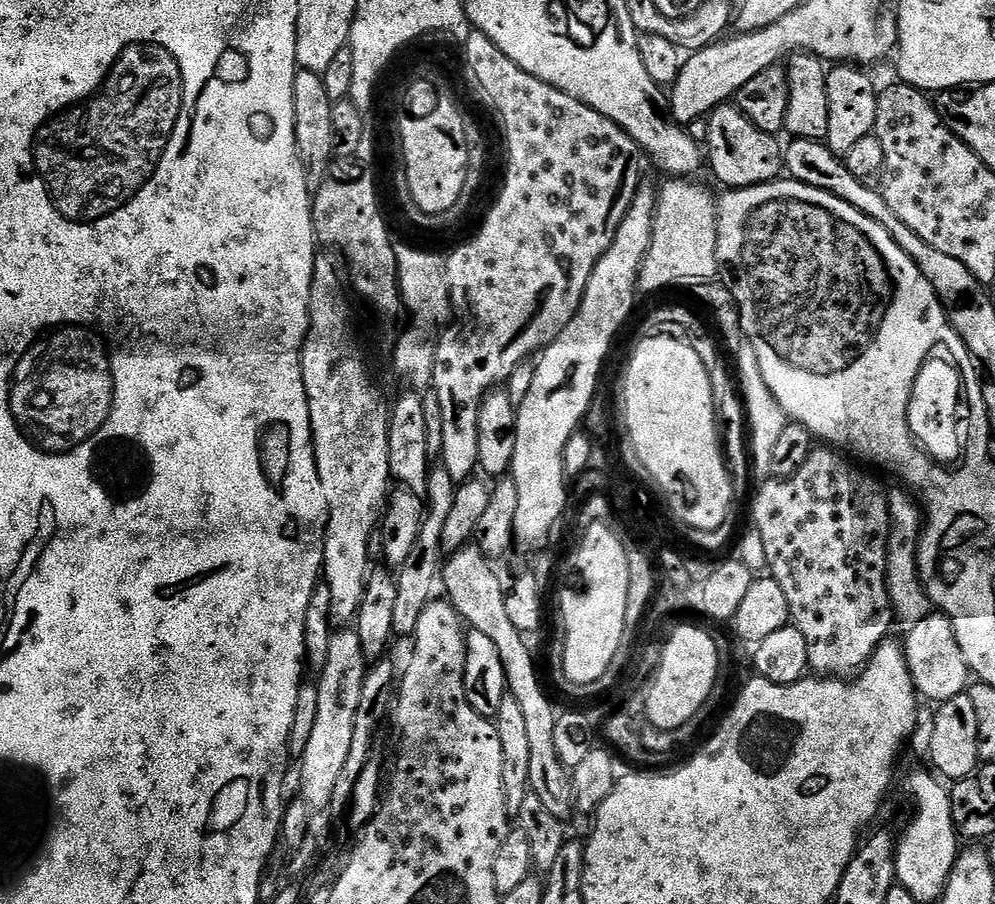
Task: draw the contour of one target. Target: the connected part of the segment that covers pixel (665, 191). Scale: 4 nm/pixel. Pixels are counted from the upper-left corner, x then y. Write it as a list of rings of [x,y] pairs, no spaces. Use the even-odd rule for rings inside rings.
[[[668,178],[665,179],[665,184],[662,183],[658,188],[658,197],[656,200],[656,225],[654,226],[654,238],[650,250],[644,259],[644,265],[640,271],[640,282],[638,285],[639,291],[644,292],[660,292],[663,288],[672,288],[675,284],[684,284],[687,280],[694,280],[693,282],[707,282],[715,281],[720,272],[720,263],[718,262],[718,222],[716,221],[716,206],[718,203],[717,197],[711,196],[706,189],[700,184],[691,184],[693,181],[688,178]]]

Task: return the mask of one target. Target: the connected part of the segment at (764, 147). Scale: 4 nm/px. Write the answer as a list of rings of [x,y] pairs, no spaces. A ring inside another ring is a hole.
[[[735,103],[720,104],[706,118],[709,138],[706,143],[706,160],[712,163],[712,172],[725,189],[750,188],[755,184],[768,184],[777,179],[784,168],[782,144],[771,132],[758,130],[754,122],[742,114]]]

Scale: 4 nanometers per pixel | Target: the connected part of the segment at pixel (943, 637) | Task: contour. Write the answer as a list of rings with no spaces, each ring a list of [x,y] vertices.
[[[932,612],[922,622],[914,624],[909,632],[904,640],[905,656],[917,693],[923,699],[934,701],[934,704],[963,695],[971,683],[972,671],[958,645],[952,620],[944,613]]]

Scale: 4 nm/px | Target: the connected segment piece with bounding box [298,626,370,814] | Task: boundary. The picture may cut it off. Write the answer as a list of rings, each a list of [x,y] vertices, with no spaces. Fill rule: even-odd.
[[[344,626],[333,631],[330,638],[330,654],[326,654],[326,666],[319,669],[318,683],[318,722],[314,722],[314,730],[310,733],[310,742],[306,742],[306,750],[298,758],[300,764],[300,792],[299,799],[306,802],[306,806],[316,814],[323,813],[330,806],[337,777],[350,754],[350,742],[354,739],[354,713],[358,710],[358,702],[362,698],[364,679],[368,677],[370,662],[362,654],[362,642],[358,642],[355,627]]]

